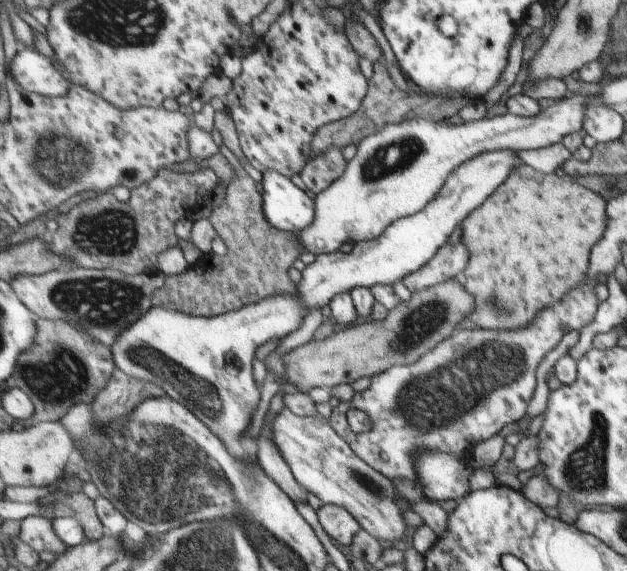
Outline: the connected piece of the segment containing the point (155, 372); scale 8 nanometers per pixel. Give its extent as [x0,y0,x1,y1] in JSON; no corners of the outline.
[111,149,522,457]

